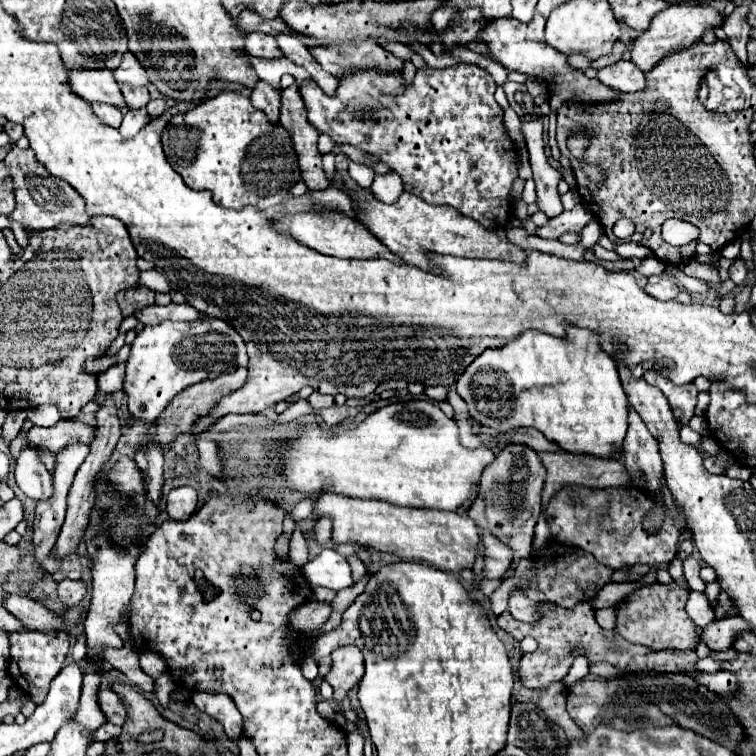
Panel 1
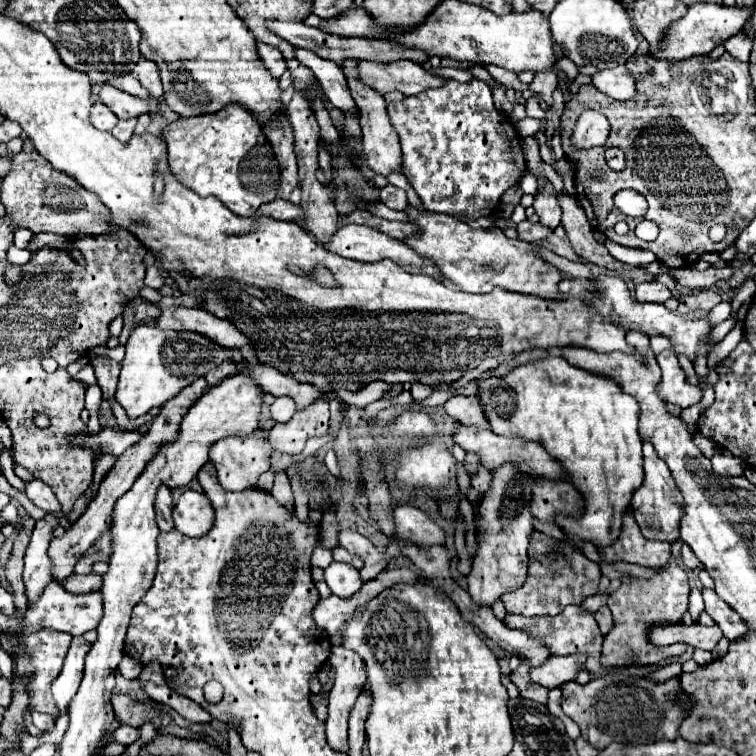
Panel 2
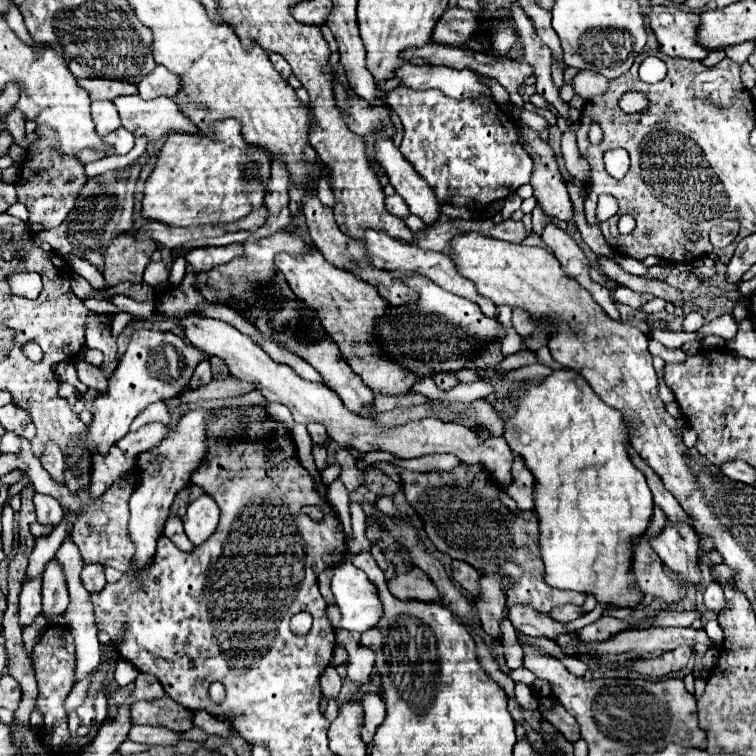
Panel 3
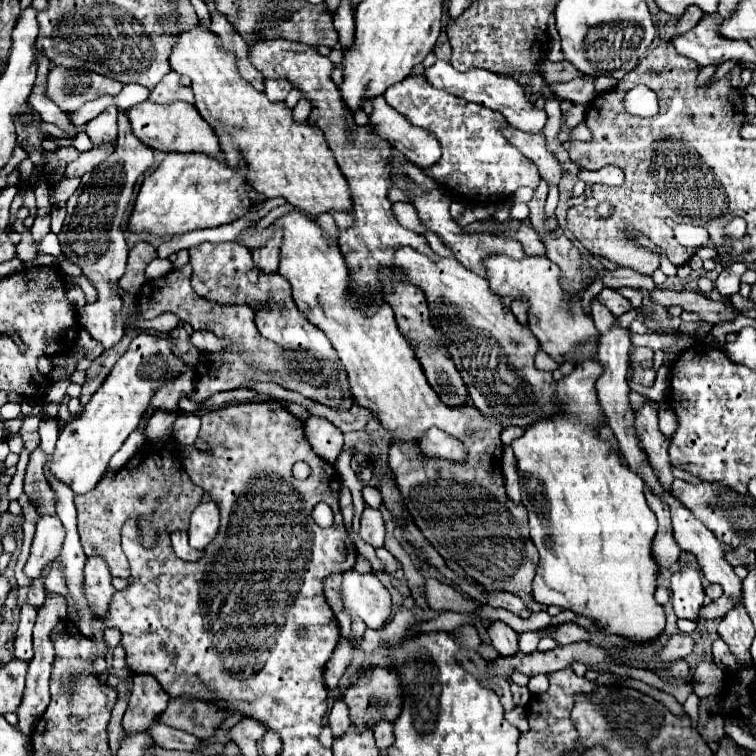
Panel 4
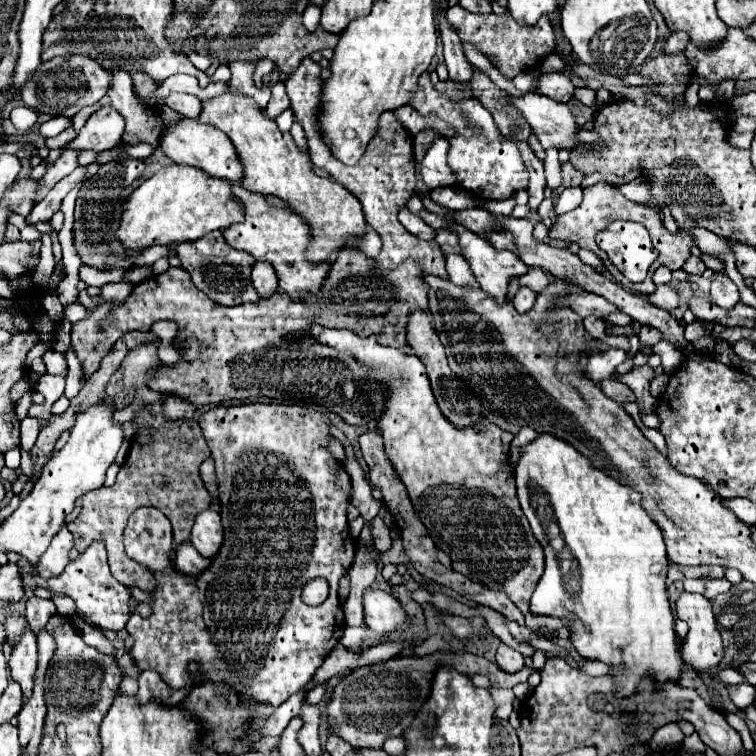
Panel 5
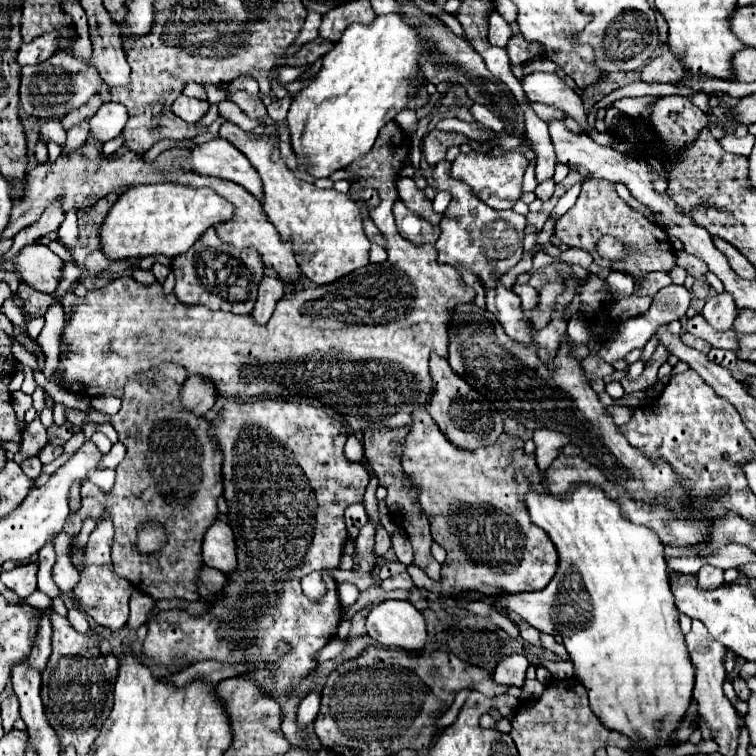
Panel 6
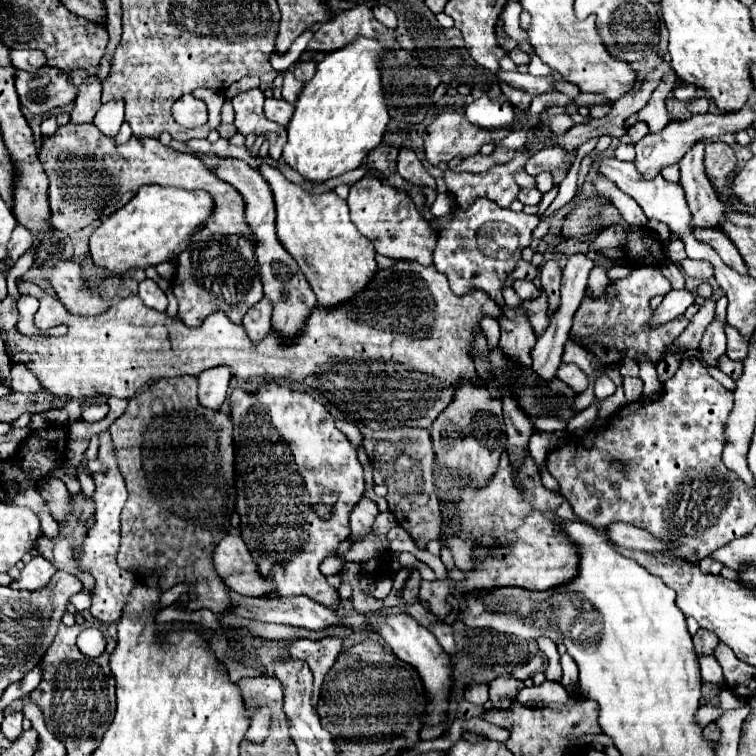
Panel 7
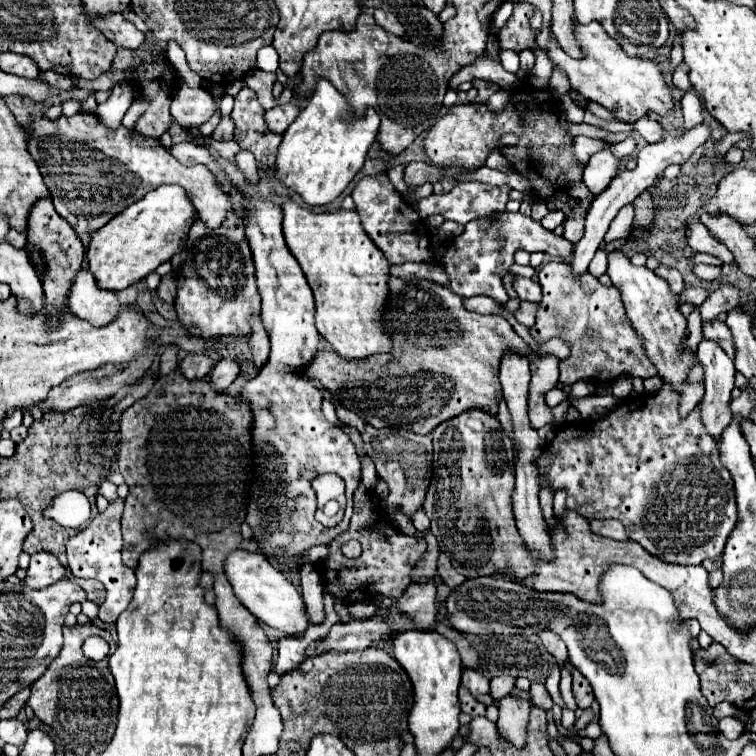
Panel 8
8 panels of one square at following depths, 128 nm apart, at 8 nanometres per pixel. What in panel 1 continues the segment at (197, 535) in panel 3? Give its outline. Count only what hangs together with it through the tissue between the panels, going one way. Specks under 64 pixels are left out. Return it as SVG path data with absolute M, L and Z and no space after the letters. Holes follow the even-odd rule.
M180 486L170 490L166 496L166 512L172 520L188 520L196 512L196 490L190 486Z

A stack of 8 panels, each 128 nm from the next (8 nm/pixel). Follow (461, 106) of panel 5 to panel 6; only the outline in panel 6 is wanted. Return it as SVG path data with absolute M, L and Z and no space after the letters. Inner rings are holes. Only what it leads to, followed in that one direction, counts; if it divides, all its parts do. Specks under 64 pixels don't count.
M474 103L470 108L473 116L478 120L478 122L484 124L485 127L498 131L497 129L504 128L504 122L496 112L493 112L486 108L486 106L482 106L481 104ZM470 150L468 154L456 156L456 160L452 162L452 176L458 176L458 180L466 182L472 188L472 192L492 208L504 210L504 208L512 208L520 198L520 186L526 168L528 168L528 160L518 152L506 152L502 156L488 158L488 154Z

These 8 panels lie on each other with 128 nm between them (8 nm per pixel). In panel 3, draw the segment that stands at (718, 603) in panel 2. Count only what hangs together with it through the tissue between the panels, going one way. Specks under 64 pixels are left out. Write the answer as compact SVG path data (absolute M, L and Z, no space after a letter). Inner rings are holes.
M712 582L710 586L706 586L706 590L704 590L704 604L714 614L720 614L722 610L726 610L726 598L724 598L722 586L718 582Z

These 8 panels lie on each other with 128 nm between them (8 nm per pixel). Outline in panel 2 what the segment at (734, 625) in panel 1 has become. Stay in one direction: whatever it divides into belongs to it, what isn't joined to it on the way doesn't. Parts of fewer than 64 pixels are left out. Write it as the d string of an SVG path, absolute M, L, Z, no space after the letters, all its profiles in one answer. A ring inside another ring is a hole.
M676 624L676 626L666 626L666 628L654 628L650 632L650 640L654 640L654 644L666 646L674 642L684 642L702 650L712 650L720 638L722 638L722 632L718 624L710 628L700 626L700 624L692 624L692 626Z

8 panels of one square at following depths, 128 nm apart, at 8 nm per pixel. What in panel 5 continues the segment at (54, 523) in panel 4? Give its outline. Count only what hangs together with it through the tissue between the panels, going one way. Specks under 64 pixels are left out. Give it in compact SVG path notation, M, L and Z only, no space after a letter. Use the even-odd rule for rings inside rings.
M66 524L54 534L48 550L40 556L38 560L38 576L42 576L44 579L49 579L50 576L58 576L66 564L68 564L68 554L72 550L72 534L70 530L66 528Z

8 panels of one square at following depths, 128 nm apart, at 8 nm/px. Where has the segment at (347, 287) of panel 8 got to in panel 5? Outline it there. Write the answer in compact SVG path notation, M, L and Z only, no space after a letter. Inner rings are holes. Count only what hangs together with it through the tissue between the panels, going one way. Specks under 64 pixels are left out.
M226 88L224 94L202 102L198 120L216 126L232 140L244 168L244 176L240 180L242 188L260 192L264 196L282 198L290 208L296 208L296 212L300 212L312 224L314 240L312 248L308 248L310 260L334 260L332 254L338 248L352 246L348 236L360 236L366 232L362 206L356 196L350 194L342 184L336 184L336 180L318 176L312 170L310 152L300 150L290 132L282 132L276 120L268 118L250 96Z

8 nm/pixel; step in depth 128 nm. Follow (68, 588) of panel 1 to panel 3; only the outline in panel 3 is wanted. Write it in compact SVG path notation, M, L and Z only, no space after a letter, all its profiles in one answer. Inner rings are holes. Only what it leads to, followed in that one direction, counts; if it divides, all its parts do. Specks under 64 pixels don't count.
M92 564L92 566L84 566L82 570L82 584L88 592L100 592L106 586L106 578L104 578L104 568L100 564Z

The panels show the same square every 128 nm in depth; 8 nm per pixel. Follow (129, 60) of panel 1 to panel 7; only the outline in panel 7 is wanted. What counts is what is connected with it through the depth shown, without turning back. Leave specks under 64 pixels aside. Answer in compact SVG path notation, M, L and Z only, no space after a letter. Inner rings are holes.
M192 94L180 96L172 106L172 114L174 114L174 120L184 128L202 126L208 120L206 104L202 100L196 100Z

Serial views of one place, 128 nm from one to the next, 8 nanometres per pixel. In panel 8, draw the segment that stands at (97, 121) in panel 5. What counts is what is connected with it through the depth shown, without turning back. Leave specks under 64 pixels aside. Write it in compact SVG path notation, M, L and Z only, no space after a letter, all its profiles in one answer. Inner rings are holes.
M124 80L124 82L118 82L118 84L112 88L110 98L108 98L104 104L98 106L98 110L96 110L98 120L100 120L108 130L120 128L122 118L124 118L126 110L132 106L134 98L136 98L136 88L132 88L132 84L128 84L126 80Z

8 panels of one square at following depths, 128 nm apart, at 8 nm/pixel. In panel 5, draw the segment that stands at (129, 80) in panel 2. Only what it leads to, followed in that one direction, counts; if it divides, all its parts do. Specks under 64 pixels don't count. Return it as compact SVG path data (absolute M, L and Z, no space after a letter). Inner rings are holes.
M56 56L42 62L42 66L32 74L32 80L24 86L22 102L42 114L74 116L80 108L96 104L106 94L110 82L110 74L104 72L94 60L88 60L88 56Z

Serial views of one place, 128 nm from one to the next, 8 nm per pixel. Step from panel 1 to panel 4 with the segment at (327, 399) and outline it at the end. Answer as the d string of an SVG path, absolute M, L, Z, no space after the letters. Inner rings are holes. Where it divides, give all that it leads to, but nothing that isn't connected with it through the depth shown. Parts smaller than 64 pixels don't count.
M312 416L310 420L304 422L304 434L310 440L312 450L320 458L324 458L330 464L336 462L338 454L342 452L344 438L342 438L342 432L330 420Z

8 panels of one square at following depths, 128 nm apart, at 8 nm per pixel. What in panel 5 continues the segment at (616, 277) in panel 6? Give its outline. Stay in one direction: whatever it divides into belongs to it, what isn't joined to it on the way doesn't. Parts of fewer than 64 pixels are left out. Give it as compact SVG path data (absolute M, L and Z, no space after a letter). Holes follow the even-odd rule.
M666 284L656 286L654 294L650 294L650 302L658 308L664 308L664 310L670 310L670 308L676 308L678 306L678 296L676 296L676 290L670 288Z

